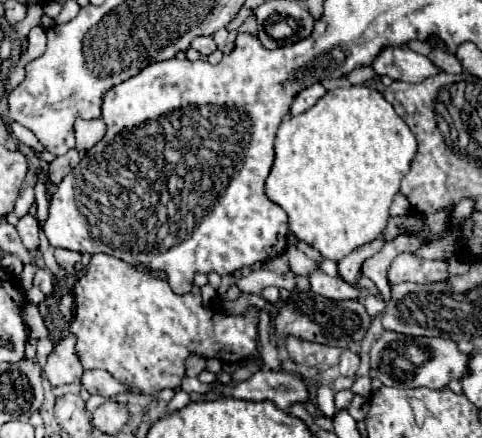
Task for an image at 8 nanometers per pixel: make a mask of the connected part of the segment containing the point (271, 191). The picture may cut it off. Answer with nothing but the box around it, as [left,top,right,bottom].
[265,86,417,262]

